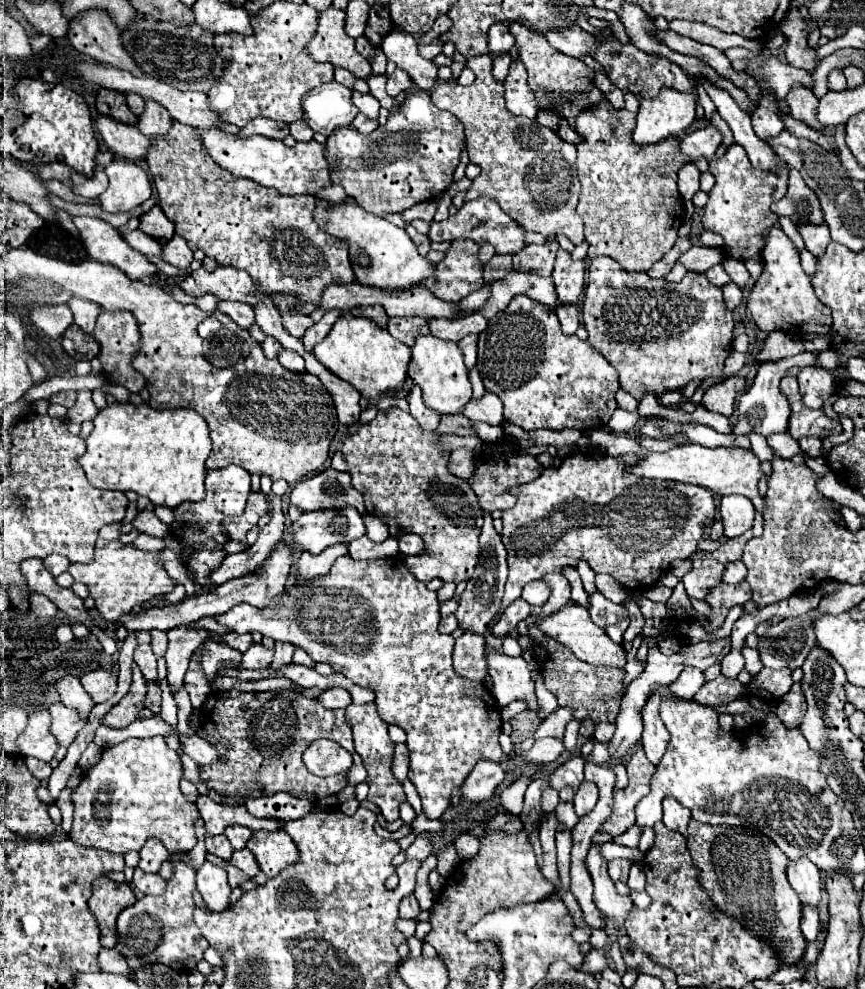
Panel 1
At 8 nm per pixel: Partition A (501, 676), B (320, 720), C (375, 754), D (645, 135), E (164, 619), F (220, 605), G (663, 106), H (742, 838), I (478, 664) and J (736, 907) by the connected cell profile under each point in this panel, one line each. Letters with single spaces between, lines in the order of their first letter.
A
B
C
D G
E F
H J
I

